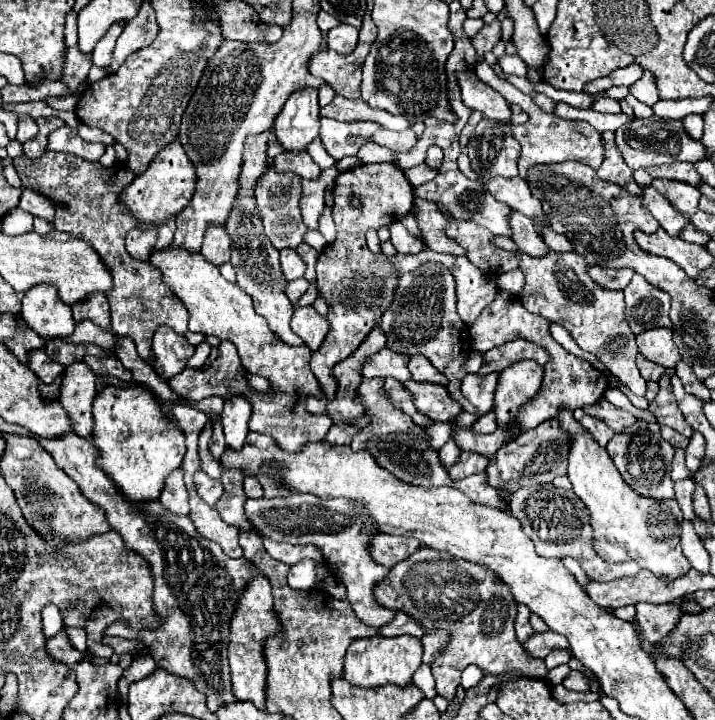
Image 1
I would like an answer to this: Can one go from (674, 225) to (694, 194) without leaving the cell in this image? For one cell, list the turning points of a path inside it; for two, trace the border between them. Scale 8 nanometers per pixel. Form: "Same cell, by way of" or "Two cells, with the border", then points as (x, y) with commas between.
Two cells, with the border (652, 185), (663, 196), (666, 196), (667, 200), (670, 200), (670, 203), (684, 217), (689, 219)

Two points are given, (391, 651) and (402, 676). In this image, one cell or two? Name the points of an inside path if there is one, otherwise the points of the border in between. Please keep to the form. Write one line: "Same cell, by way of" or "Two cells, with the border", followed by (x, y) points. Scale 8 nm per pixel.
Same cell, by way of (398, 664)

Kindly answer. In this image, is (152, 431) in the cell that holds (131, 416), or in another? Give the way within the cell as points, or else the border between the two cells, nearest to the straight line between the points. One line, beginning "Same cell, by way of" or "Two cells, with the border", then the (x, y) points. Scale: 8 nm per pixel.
Same cell, by way of (145, 423)

